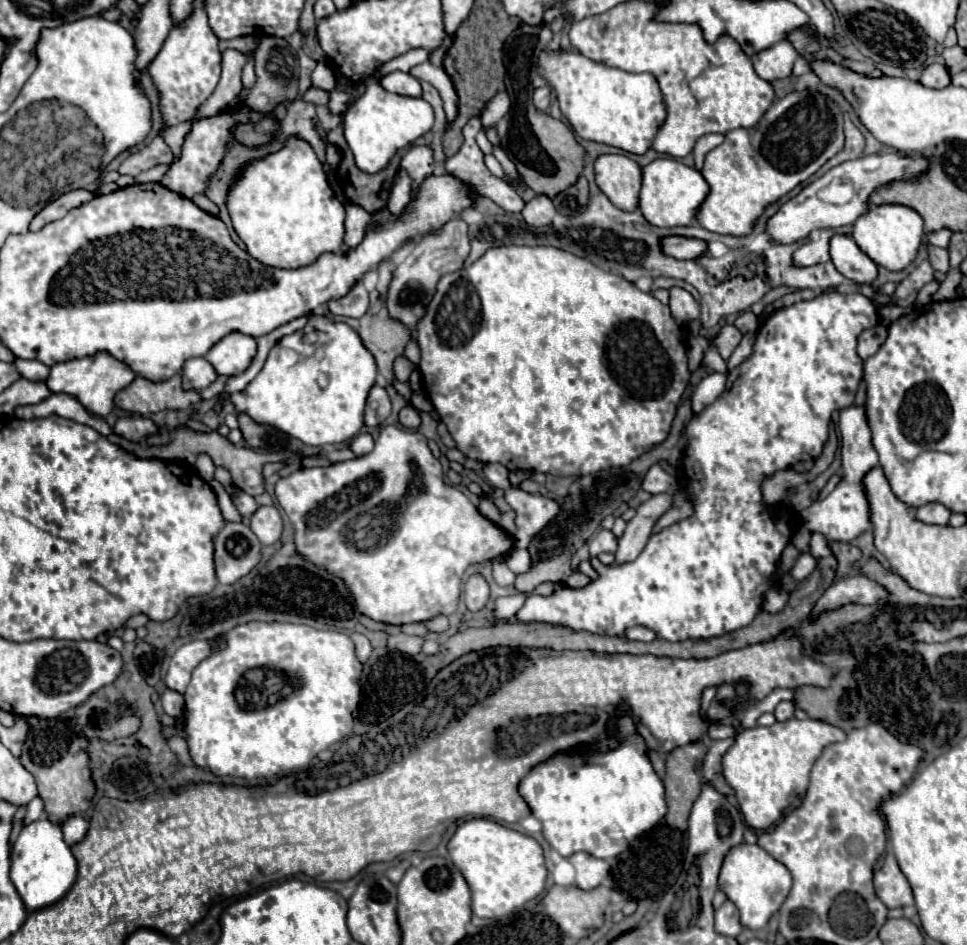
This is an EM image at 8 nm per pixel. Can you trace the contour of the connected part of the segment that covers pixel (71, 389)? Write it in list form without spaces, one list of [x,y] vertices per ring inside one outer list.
[[[99,351],[93,357],[83,357],[83,359],[71,359],[65,363],[55,363],[51,367],[51,375],[47,379],[47,387],[53,393],[69,393],[73,397],[77,397],[81,401],[81,405],[99,415],[99,417],[107,417],[113,409],[113,397],[117,391],[125,389],[137,375],[133,373],[133,369],[115,359],[113,355],[109,355],[107,351]]]

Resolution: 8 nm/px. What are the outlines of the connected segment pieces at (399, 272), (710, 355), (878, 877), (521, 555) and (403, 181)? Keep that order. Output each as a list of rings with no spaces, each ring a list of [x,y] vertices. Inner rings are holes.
[[[451,219],[447,225],[441,227],[441,231],[427,237],[419,237],[413,243],[411,253],[405,257],[405,261],[393,269],[393,277],[387,289],[387,311],[391,319],[407,325],[407,329],[411,331],[411,341],[407,343],[407,349],[405,349],[405,357],[409,361],[419,363],[419,345],[415,341],[415,325],[423,319],[423,313],[427,305],[431,303],[431,297],[435,295],[435,285],[439,283],[443,275],[455,273],[463,267],[469,255],[469,249],[471,247],[469,247],[469,237],[467,237],[467,223],[463,219]]]
[[[709,347],[709,351],[703,357],[703,363],[707,363],[713,371],[725,371],[725,361],[721,359],[721,355],[717,353],[715,347]]]
[[[887,853],[881,871],[875,873],[873,877],[873,883],[879,899],[885,903],[887,909],[913,905],[913,893],[911,893],[909,881],[901,873],[893,853]]]
[[[515,549],[509,557],[507,557],[507,565],[513,573],[525,573],[527,569],[531,569],[533,561],[527,549]]]
[[[399,169],[399,173],[395,175],[395,185],[389,193],[389,211],[393,213],[401,213],[405,209],[405,205],[409,203],[409,197],[411,197],[411,177],[405,169]]]

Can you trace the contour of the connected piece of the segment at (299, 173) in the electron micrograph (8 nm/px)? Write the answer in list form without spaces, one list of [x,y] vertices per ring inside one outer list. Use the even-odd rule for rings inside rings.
[[[297,137],[267,159],[247,165],[229,189],[227,207],[249,255],[263,265],[279,269],[307,267],[321,253],[343,247],[345,207],[329,187],[311,145]]]

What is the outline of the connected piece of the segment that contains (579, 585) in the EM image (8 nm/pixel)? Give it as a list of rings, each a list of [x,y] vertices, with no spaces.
[[[573,573],[569,579],[567,579],[567,587],[571,587],[571,589],[583,589],[583,587],[587,587],[591,583],[591,579],[587,577],[587,575],[583,575],[583,573]]]

